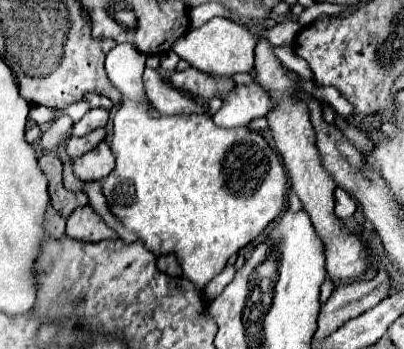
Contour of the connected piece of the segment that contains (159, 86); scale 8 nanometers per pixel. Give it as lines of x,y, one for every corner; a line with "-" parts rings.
146,67
144,71
144,87
150,103
164,115
178,115
178,113
202,113
204,107
192,99
186,99
180,91
170,87
158,69

